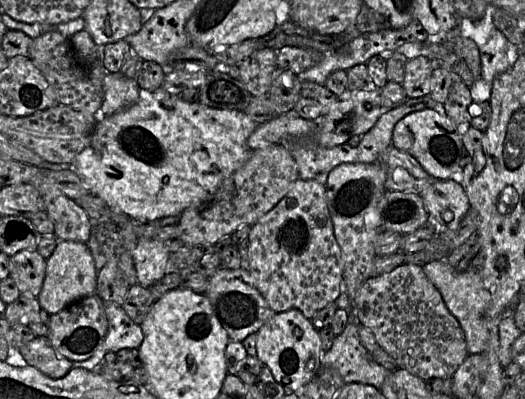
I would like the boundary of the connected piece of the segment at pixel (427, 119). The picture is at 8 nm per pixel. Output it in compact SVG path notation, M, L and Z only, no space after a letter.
M424 109L410 113L397 122L392 146L413 156L434 180L452 180L455 172L461 172L462 130L448 116Z

